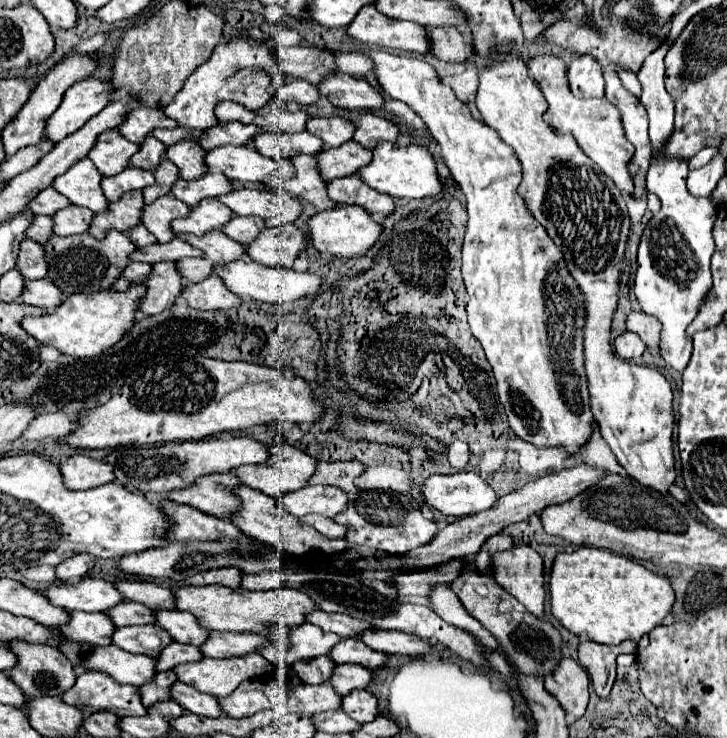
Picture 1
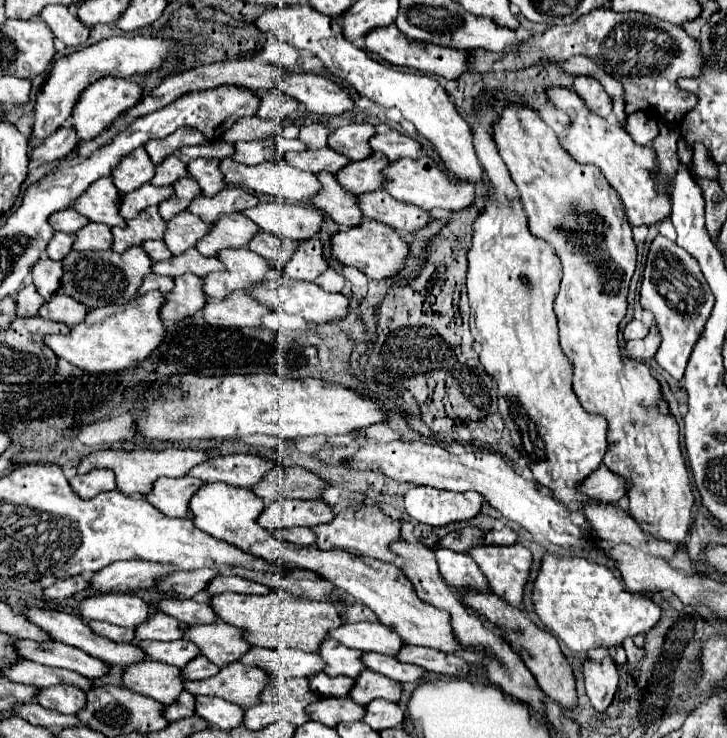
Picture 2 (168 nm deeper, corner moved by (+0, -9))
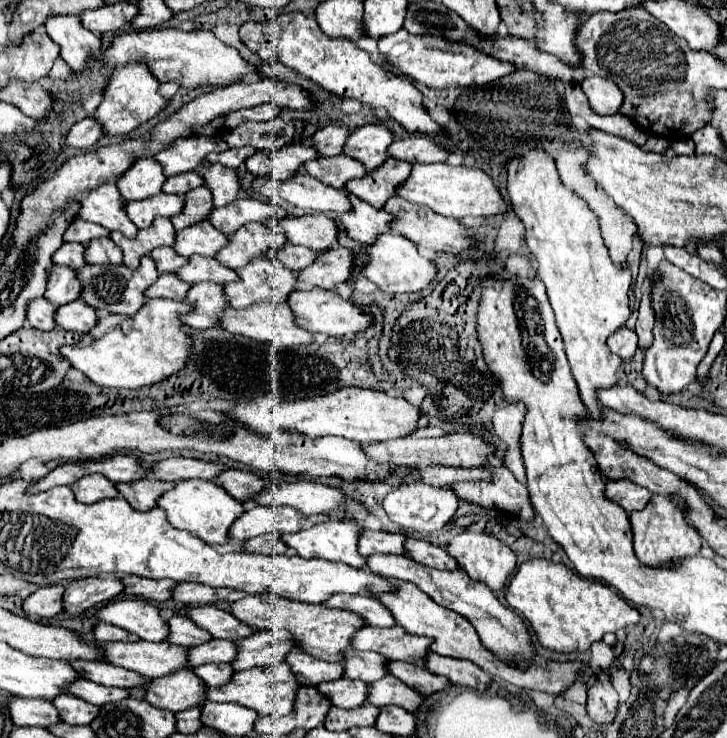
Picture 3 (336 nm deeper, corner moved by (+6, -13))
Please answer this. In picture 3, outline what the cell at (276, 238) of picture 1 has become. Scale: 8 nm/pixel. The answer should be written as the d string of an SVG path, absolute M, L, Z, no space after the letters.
M335 246L331 250L321 252L319 258L315 258L315 262L307 266L307 270L301 270L297 278L303 286L333 290L335 284L349 280L351 266L353 266L353 252L349 252L347 248Z

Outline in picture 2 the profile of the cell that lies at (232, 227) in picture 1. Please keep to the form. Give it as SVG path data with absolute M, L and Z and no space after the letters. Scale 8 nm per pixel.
M267 232L257 234L257 238L253 238L253 242L249 242L249 250L261 254L269 262L279 262L279 260L287 262L293 256L295 248L297 248L297 242L277 238L277 236L267 234Z

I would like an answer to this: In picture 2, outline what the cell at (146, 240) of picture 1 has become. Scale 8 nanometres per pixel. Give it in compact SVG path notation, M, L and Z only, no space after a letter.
M149 240L149 242L145 242L143 248L145 248L145 252L149 252L149 256L153 258L153 262L173 258L173 254L169 254L169 250L167 250L167 246L165 246L163 240Z

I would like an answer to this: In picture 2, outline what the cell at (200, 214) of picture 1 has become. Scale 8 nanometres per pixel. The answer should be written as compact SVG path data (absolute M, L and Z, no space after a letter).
M229 214L223 216L219 222L213 224L213 234L201 240L195 248L205 256L217 256L225 248L243 248L251 242L261 228L255 222L249 222L243 214Z

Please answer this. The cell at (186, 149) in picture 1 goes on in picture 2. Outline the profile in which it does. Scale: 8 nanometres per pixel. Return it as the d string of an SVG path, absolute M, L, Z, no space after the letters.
M197 158L187 164L189 174L199 182L203 196L215 196L225 188L223 174L219 170L219 160L209 160L209 158Z

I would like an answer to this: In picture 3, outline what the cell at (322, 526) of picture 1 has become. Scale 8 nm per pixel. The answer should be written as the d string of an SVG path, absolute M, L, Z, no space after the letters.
M263 534L263 536L257 536L257 538L251 538L243 544L243 550L245 552L251 552L251 554L279 554L279 552L287 552L287 546L283 546L283 542L275 542L273 544L273 536L271 534Z

